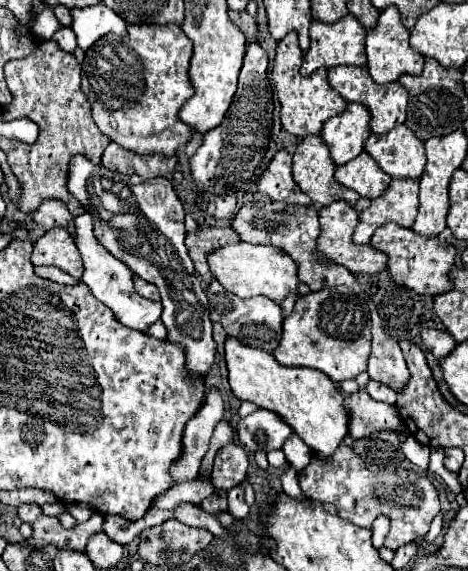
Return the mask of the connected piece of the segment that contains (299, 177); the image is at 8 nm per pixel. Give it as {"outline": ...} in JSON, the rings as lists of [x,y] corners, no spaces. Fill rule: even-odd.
{"outline":[[[308,135],[304,141],[300,141],[296,145],[296,153],[294,153],[294,159],[292,159],[292,177],[296,181],[296,185],[312,199],[312,203],[316,203],[318,207],[324,207],[324,205],[330,205],[338,199],[344,199],[348,205],[356,205],[358,203],[358,193],[352,191],[352,189],[346,189],[344,185],[340,185],[336,179],[334,179],[334,161],[330,159],[330,153],[328,153],[328,147],[326,143],[322,141],[320,135]]]}

